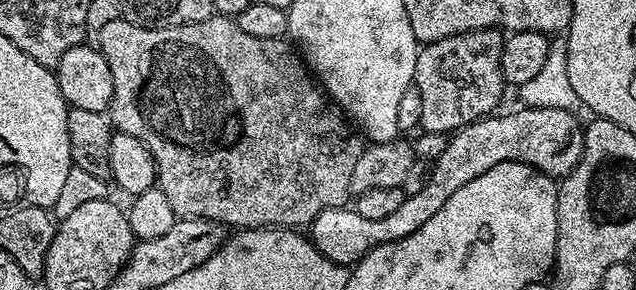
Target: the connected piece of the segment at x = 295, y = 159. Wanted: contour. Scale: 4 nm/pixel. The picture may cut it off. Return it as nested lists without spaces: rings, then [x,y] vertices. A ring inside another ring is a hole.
[[[214,16],[199,20],[195,24],[171,28],[143,28],[120,17],[111,20],[111,24],[106,24],[101,29],[99,49],[107,60],[107,68],[111,68],[113,81],[113,95],[109,101],[107,117],[114,131],[135,136],[135,140],[143,140],[143,144],[157,162],[157,182],[162,187],[177,186],[175,209],[180,217],[206,218],[226,228],[242,230],[305,228],[313,223],[319,212],[345,206],[347,200],[350,201],[351,175],[363,149],[362,135],[330,105],[300,53],[288,41],[258,40],[257,37],[242,32],[236,20],[229,16]]]

